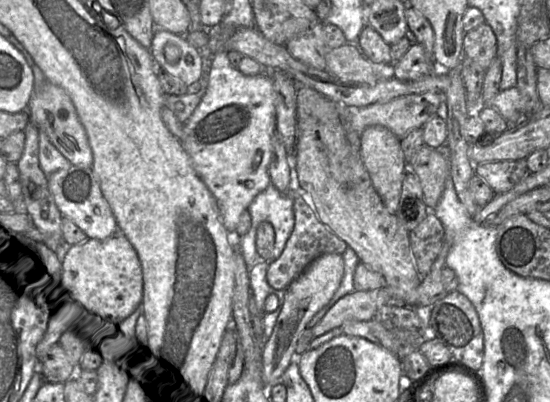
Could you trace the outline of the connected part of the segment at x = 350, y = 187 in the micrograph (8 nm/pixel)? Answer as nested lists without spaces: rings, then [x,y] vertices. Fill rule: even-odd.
[[[297,84],[296,166],[293,177],[297,178],[301,188],[293,191],[293,231],[280,257],[268,261],[267,281],[273,288],[285,290],[319,256],[342,255],[346,248],[350,247],[360,262],[384,278],[393,302],[416,306],[417,289],[423,277],[418,273],[413,260],[409,231],[401,224],[396,214],[387,211],[375,191],[361,156],[360,133],[352,126],[348,111],[347,107],[330,100],[318,91]]]

